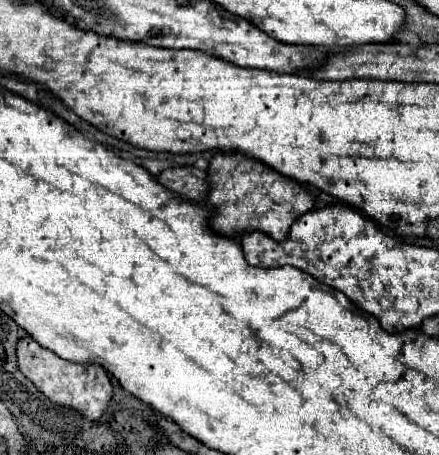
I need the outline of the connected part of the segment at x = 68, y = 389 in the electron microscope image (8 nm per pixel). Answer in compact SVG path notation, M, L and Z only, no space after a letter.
M26 336L18 342L16 348L18 354L18 368L20 372L54 404L66 406L66 408L74 408L78 410L84 418L98 422L106 408L108 402L112 400L112 384L110 378L106 374L106 370L102 366L96 364L76 364L76 362L68 362L62 360L58 354L46 350L44 346L40 346L34 338Z

